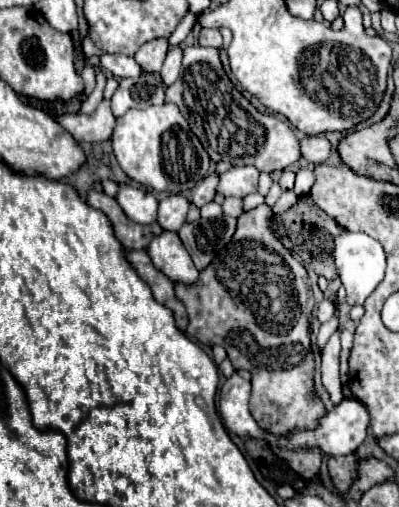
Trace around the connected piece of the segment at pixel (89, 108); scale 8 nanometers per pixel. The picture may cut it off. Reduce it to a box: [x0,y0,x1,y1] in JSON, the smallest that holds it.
[78,57,106,113]

